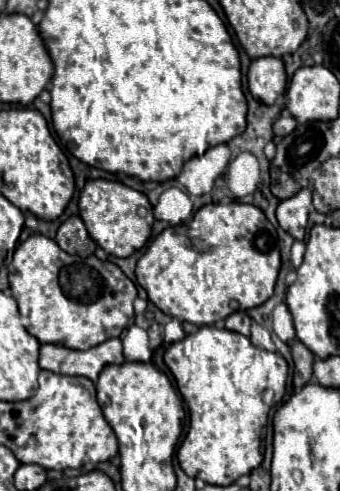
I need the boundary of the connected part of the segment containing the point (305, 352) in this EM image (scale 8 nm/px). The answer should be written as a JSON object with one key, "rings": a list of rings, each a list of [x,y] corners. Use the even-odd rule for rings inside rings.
{"rings":[[[287,341],[291,355],[293,355],[293,363],[295,363],[295,371],[293,371],[293,385],[295,389],[301,389],[305,383],[309,383],[313,379],[313,353],[299,341]]]}

